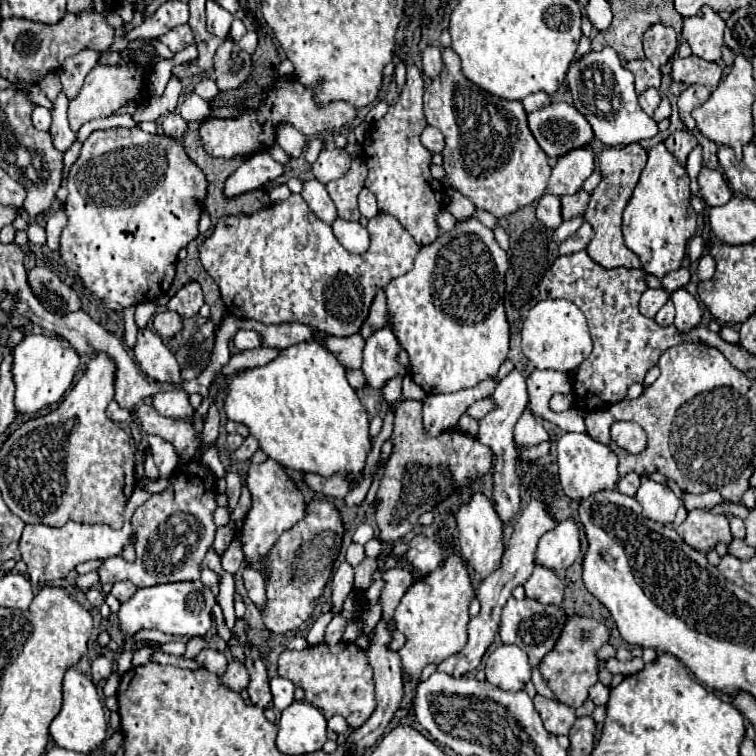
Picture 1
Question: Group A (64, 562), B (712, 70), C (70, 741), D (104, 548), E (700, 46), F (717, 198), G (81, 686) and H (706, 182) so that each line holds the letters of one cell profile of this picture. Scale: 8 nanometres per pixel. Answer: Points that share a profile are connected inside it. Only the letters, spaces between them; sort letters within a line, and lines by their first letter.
A D
B
C G
E
F H

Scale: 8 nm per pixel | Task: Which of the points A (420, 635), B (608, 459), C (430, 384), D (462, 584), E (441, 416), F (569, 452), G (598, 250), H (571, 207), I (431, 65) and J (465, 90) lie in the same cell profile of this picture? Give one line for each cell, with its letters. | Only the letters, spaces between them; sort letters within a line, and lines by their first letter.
A D
B F
C
E
G
H
I
J

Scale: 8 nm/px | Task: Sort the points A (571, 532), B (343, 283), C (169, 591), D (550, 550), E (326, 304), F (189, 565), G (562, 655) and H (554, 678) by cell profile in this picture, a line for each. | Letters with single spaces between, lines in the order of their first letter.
A D
B E
C
F
G H

